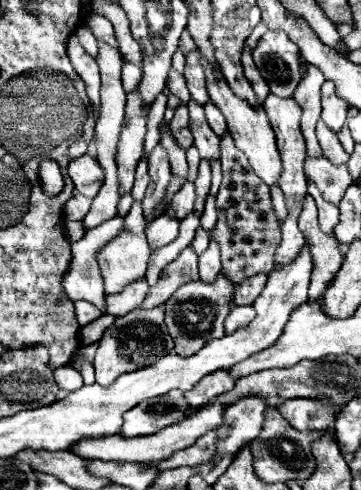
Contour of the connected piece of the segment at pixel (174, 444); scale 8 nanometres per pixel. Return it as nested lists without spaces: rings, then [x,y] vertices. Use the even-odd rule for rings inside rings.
[[[214,401],[212,405],[190,413],[184,421],[172,425],[172,427],[164,427],[164,431],[158,431],[156,435],[148,435],[144,439],[124,439],[120,435],[112,435],[108,439],[84,439],[80,443],[76,443],[76,447],[72,447],[72,451],[76,451],[76,455],[80,455],[82,459],[102,459],[102,461],[134,461],[134,463],[158,463],[166,457],[170,457],[174,451],[180,451],[184,447],[190,447],[200,435],[204,435],[206,431],[216,431],[216,427],[220,427],[224,419],[224,409],[220,407],[218,401]]]

